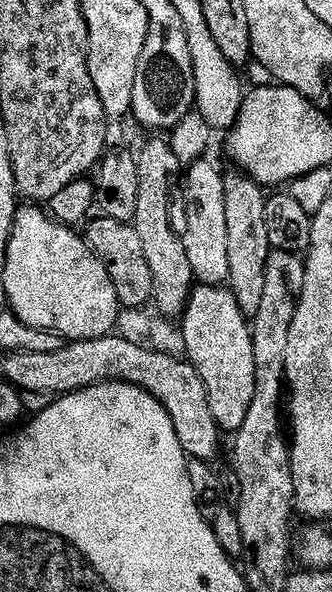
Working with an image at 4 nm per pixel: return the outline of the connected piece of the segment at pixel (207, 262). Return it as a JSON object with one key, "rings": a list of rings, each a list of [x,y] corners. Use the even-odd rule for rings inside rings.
{"rings":[[[209,159],[188,166],[183,177],[185,185],[185,229],[183,240],[187,260],[191,262],[194,278],[203,285],[224,286],[229,279],[231,266],[227,256],[227,199],[225,177]]]}

